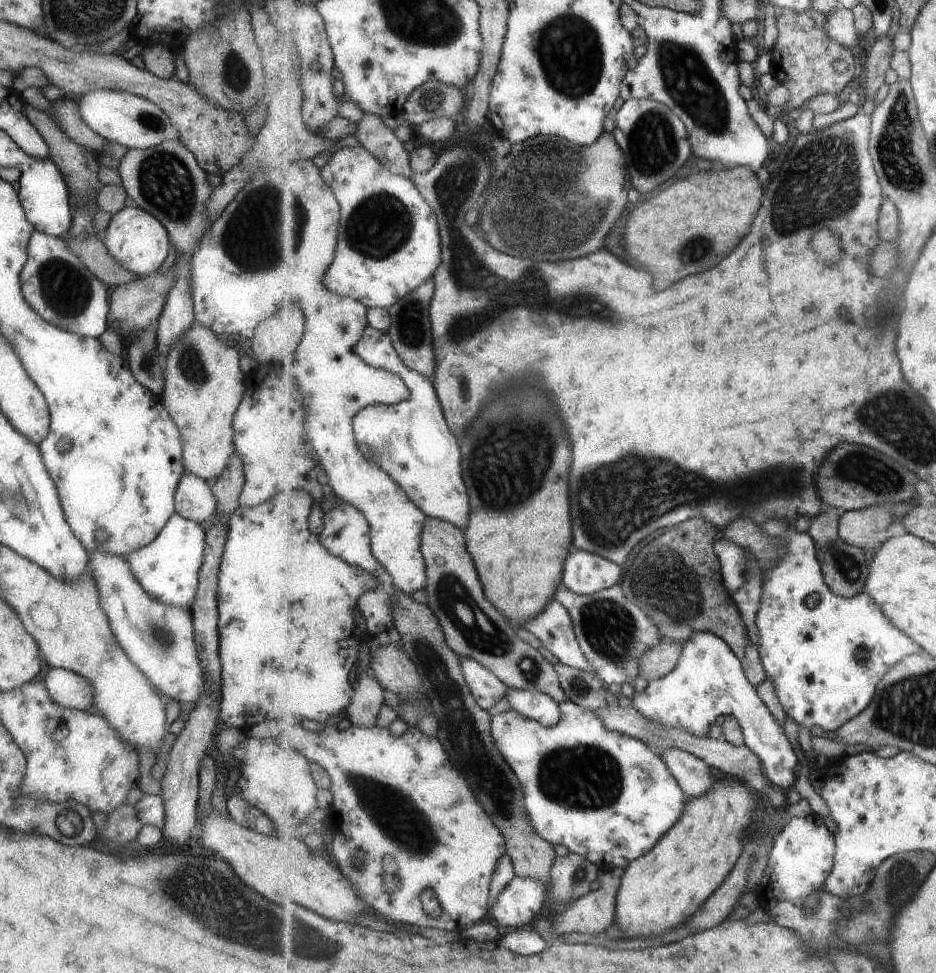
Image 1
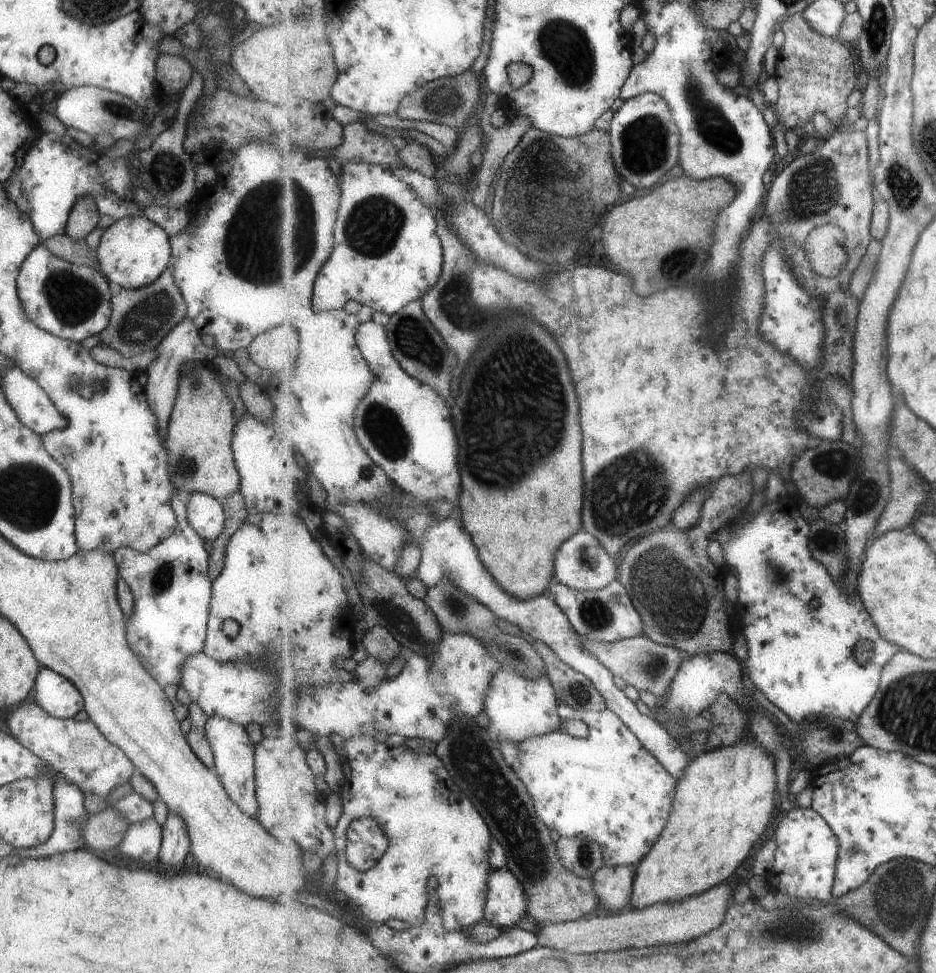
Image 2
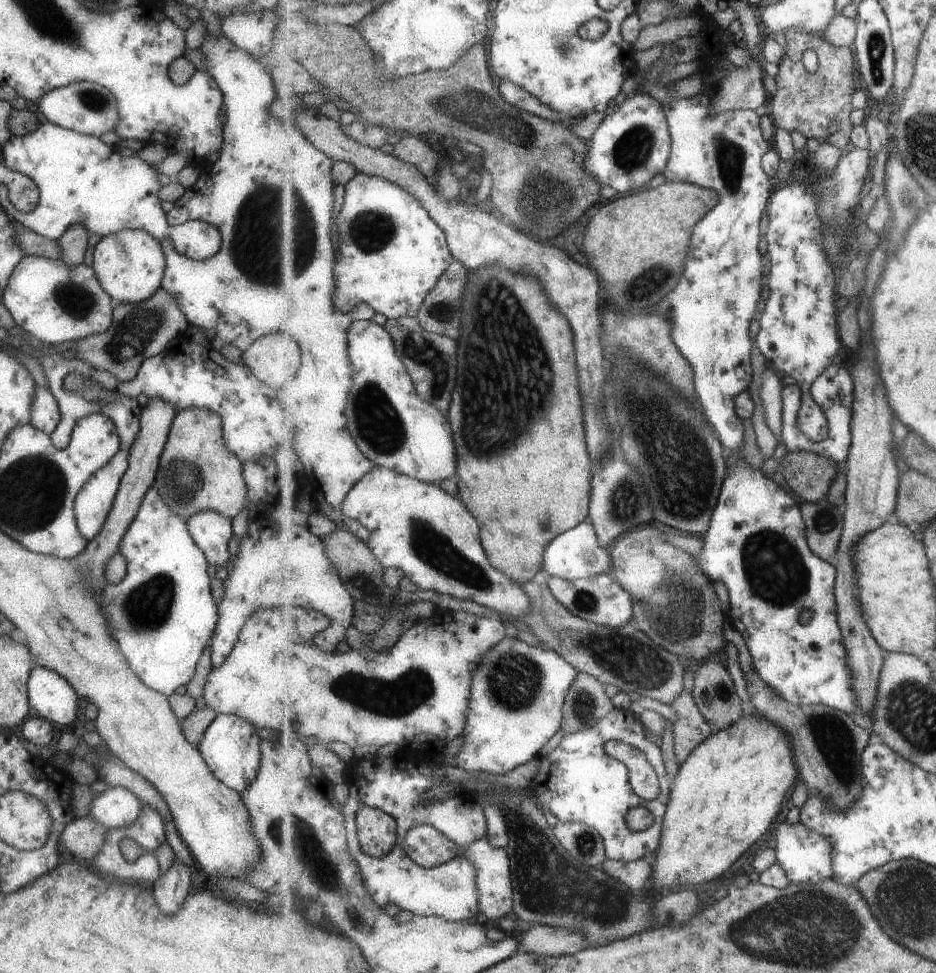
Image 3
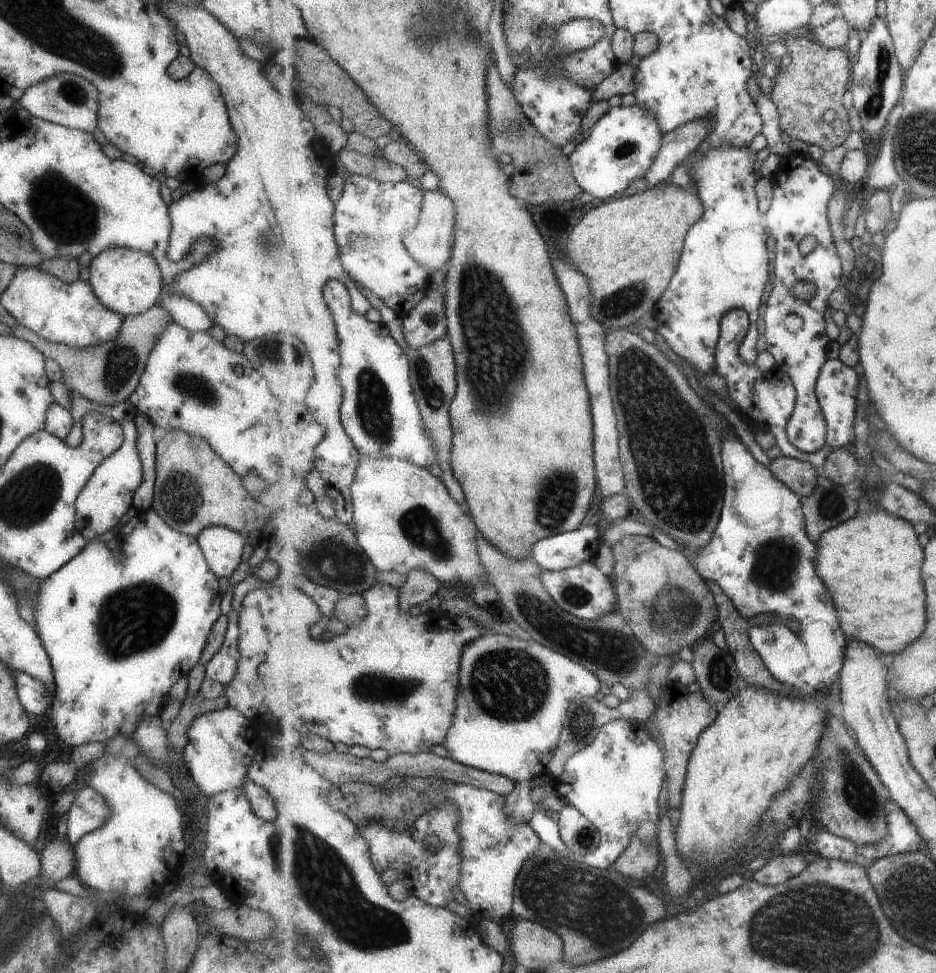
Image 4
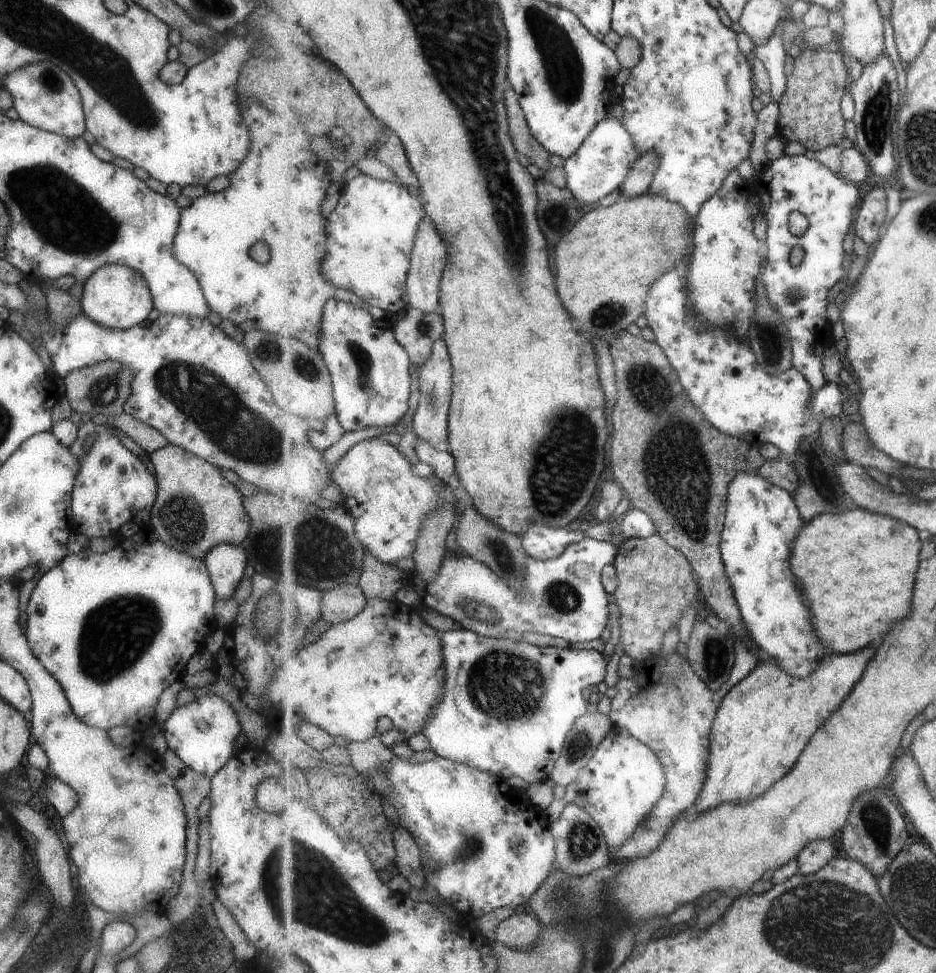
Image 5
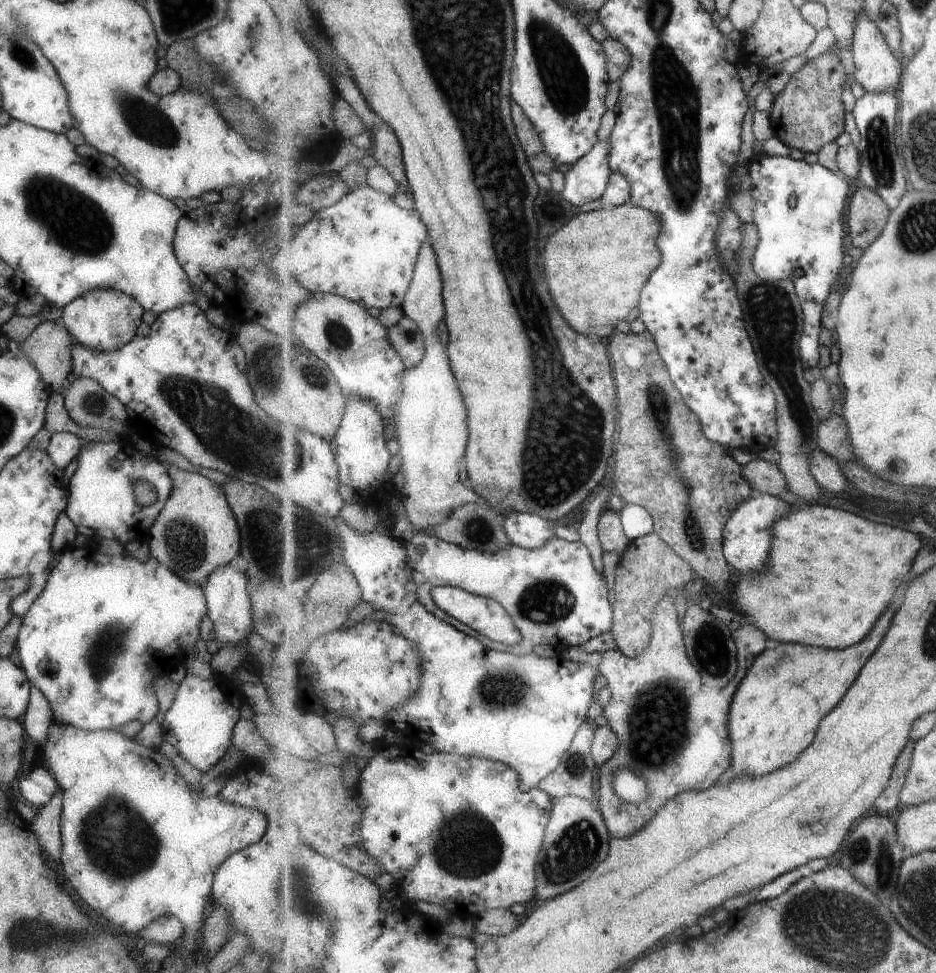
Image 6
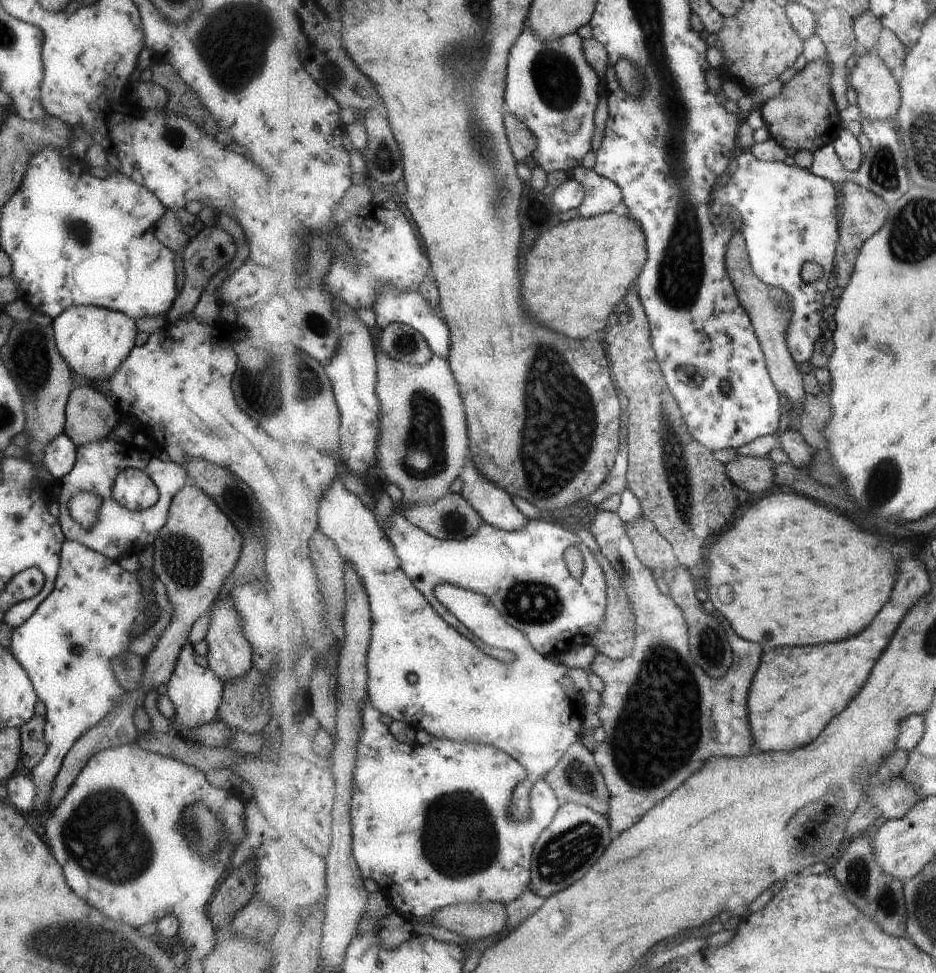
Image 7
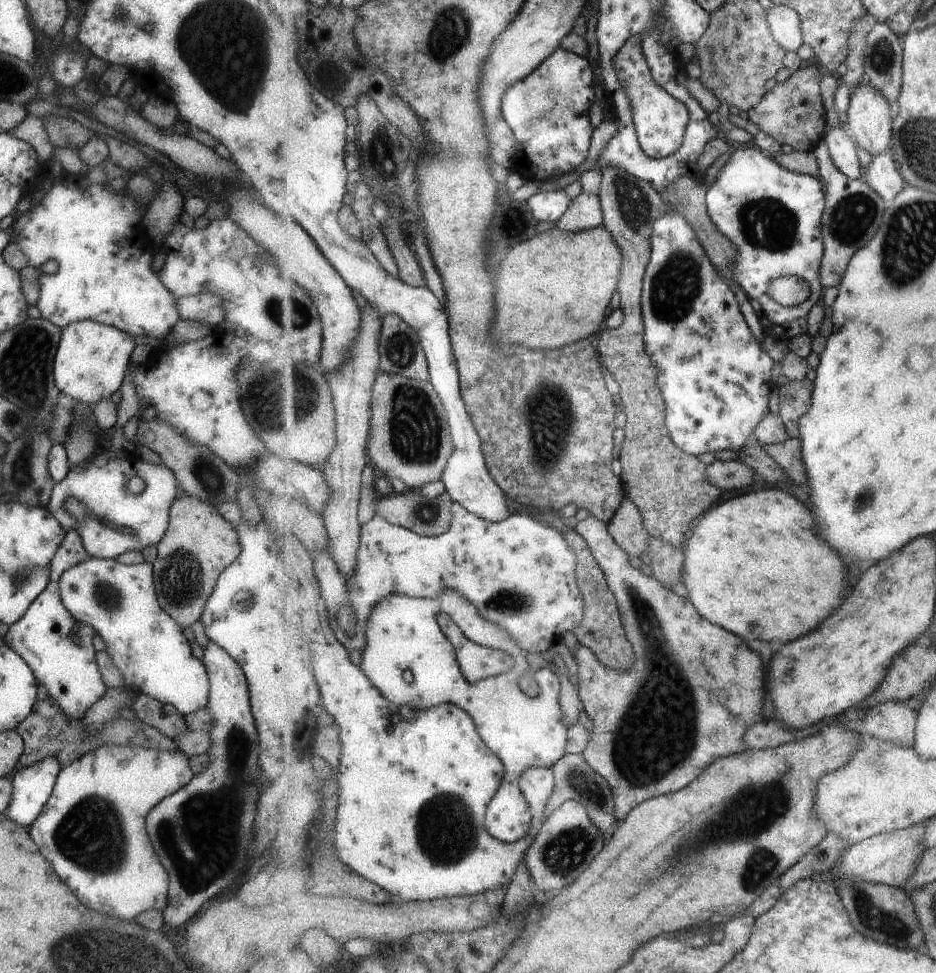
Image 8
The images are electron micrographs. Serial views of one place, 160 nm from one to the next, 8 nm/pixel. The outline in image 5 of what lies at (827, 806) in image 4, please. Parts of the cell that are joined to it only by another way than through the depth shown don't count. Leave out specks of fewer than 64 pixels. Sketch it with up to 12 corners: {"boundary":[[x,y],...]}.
{"boundary":[[889,788],[859,796],[841,830],[842,855],[873,876],[907,844]]}

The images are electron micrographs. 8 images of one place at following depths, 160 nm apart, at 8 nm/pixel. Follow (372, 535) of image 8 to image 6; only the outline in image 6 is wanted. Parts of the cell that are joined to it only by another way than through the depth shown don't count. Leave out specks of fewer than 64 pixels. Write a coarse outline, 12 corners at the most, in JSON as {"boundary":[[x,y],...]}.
{"boundary":[[415,529],[419,602],[435,586],[497,600],[523,636],[579,647],[612,632],[581,541],[486,552]]}

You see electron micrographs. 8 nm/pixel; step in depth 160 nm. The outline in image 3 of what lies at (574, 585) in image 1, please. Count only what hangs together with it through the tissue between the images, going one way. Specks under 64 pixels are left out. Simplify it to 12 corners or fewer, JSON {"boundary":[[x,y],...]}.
{"boundary":[[588,520],[547,546],[544,570],[564,580],[612,574]]}

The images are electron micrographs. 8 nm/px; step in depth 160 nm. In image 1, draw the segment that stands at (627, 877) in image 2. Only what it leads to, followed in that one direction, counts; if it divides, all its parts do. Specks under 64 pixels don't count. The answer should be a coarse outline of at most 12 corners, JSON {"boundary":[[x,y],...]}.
{"boundary":[[623,869],[555,915],[551,933],[601,934],[615,926]]}

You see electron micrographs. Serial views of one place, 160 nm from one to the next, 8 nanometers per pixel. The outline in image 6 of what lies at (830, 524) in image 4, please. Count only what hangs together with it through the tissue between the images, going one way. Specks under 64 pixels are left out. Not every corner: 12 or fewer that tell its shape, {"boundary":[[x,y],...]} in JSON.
{"boundary":[[741,222],[732,274],[761,373],[776,395],[777,466],[818,503],[820,419],[803,376],[794,282],[762,280],[757,226]]}

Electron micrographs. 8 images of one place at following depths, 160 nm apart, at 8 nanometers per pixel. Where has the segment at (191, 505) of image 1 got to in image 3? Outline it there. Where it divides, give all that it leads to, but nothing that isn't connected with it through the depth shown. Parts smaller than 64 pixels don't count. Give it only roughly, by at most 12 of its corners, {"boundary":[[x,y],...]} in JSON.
{"boundary":[[201,510],[186,520],[206,564],[234,552],[231,519]]}

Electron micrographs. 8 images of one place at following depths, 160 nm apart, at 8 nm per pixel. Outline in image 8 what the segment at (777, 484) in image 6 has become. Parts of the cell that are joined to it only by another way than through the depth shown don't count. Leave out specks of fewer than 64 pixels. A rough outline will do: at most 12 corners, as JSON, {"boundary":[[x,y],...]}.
{"boundary":[[715,460],[709,480],[721,490],[743,490],[758,480],[747,463]]}

